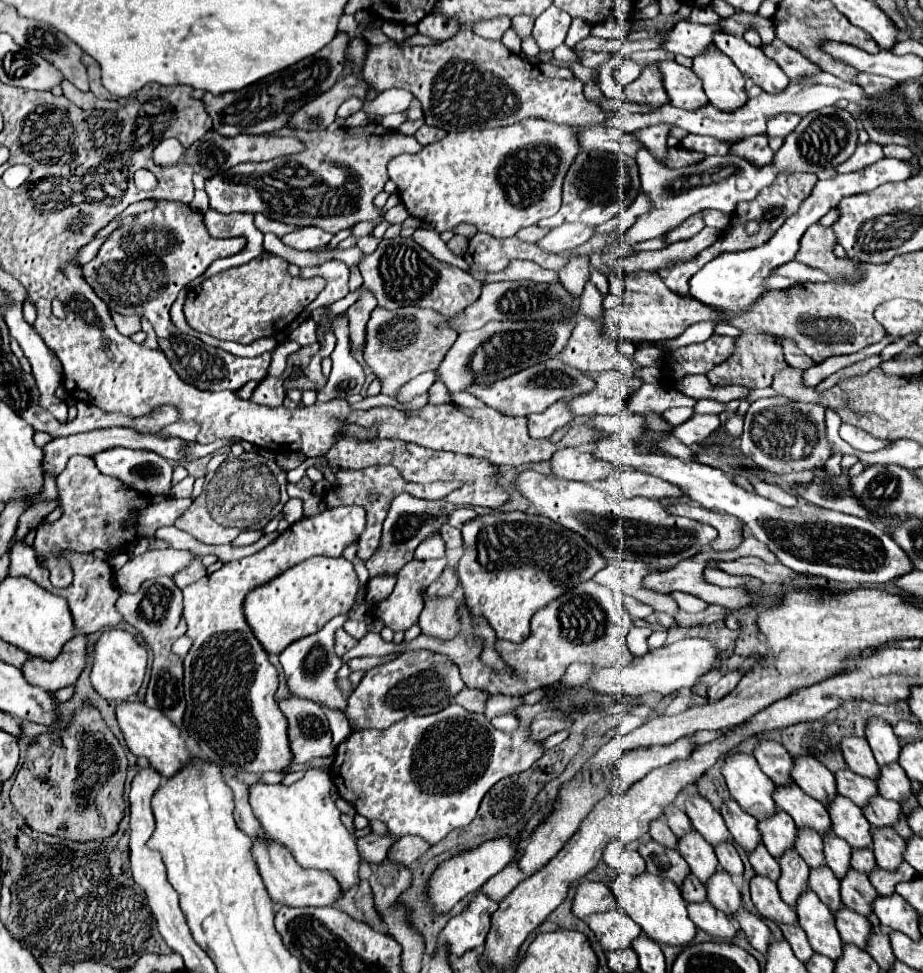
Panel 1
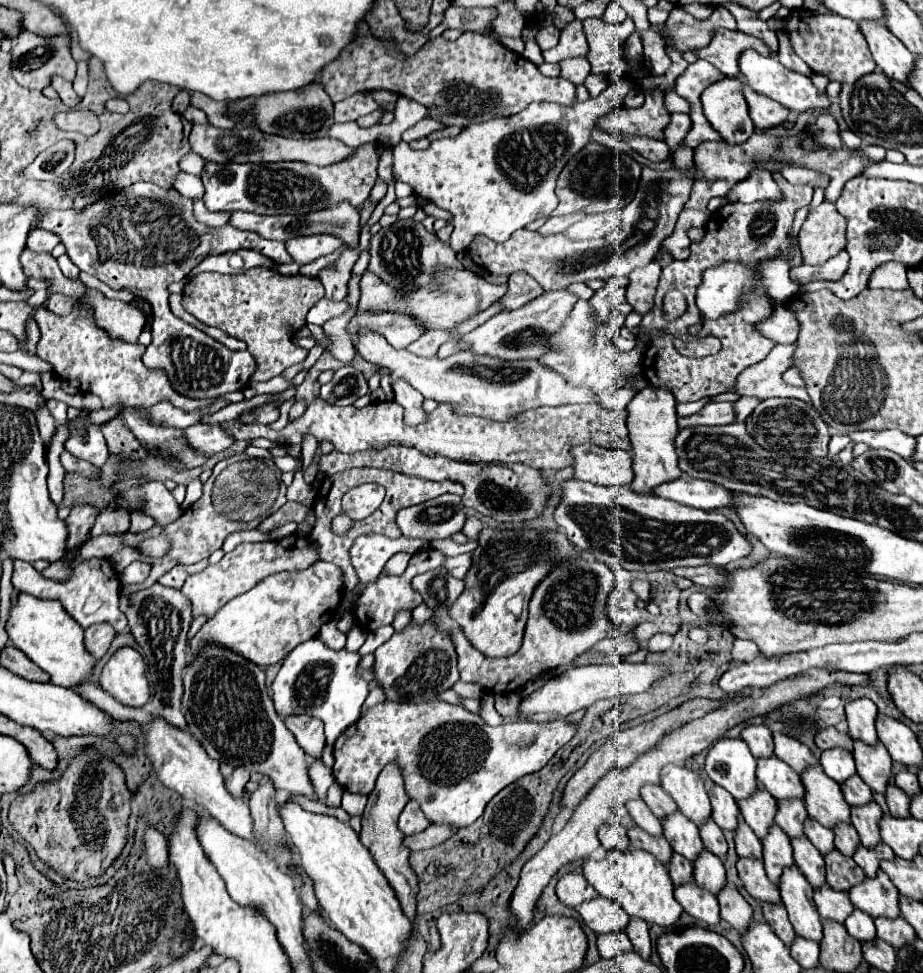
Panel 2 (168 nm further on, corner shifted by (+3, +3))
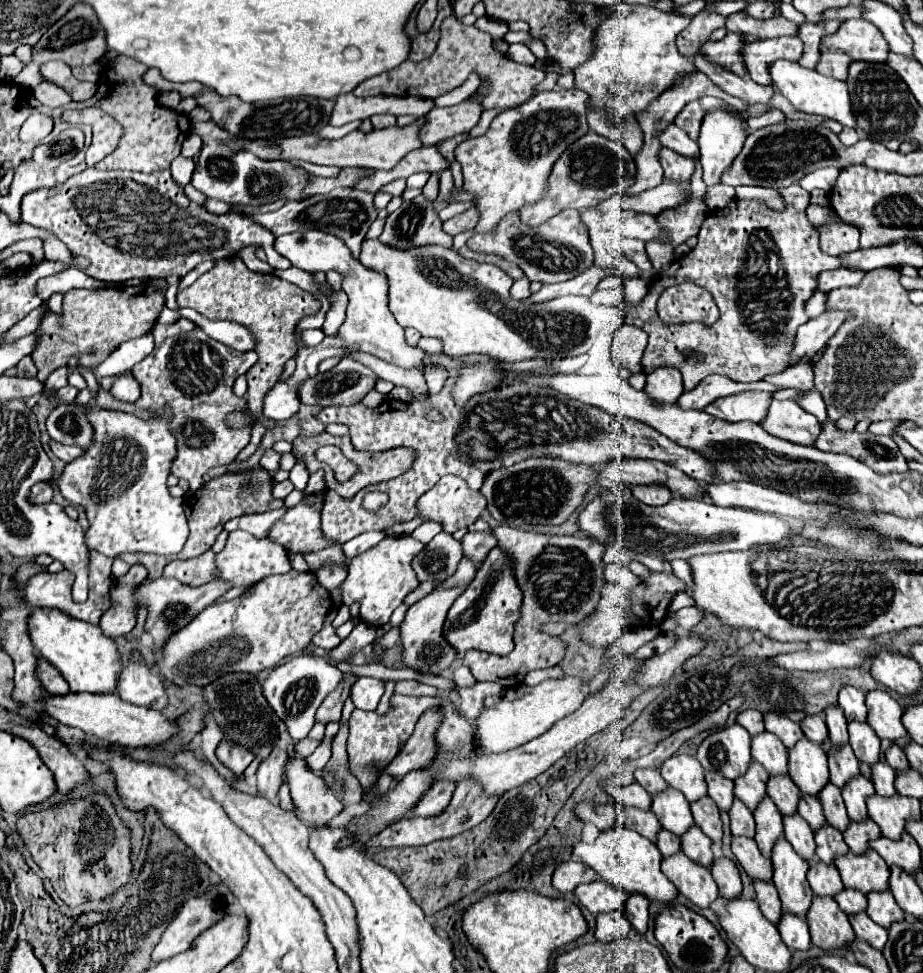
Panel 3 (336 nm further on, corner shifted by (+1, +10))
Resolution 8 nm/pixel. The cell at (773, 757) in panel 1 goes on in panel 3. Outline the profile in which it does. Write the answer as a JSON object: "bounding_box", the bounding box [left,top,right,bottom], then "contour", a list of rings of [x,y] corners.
{"bounding_box":[736,710,766,736],"contour":[[[744,710],[738,714],[736,722],[740,726],[744,726],[748,730],[750,736],[756,736],[756,734],[762,734],[766,728],[764,728],[764,716],[758,712],[758,710]]]}

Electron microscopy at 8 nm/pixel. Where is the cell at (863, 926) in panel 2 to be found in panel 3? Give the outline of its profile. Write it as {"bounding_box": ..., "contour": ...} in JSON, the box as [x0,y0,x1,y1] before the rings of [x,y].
{"bounding_box":[836,888,868,914],"contour":[[[844,888],[838,896],[836,896],[836,902],[838,906],[848,914],[860,914],[860,912],[866,912],[866,906],[868,906],[868,900],[862,892],[858,890],[850,890],[850,888]]]}

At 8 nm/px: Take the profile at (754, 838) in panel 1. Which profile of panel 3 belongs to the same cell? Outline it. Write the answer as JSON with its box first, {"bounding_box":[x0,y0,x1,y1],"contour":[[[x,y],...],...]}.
{"bounding_box":[706,772,734,812],"contour":[[[708,772],[706,784],[708,784],[708,796],[716,802],[716,806],[720,810],[728,812],[732,808],[732,802],[734,802],[734,794],[732,794],[734,782],[716,774],[716,772]]]}

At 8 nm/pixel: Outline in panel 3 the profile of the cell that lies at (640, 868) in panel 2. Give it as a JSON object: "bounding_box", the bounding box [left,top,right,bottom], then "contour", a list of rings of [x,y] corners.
{"bounding_box":[574,824,678,904],"contour":[[[622,824],[608,832],[600,832],[600,836],[592,844],[578,842],[574,846],[574,858],[582,860],[604,882],[608,882],[614,888],[624,890],[628,896],[640,894],[640,896],[646,896],[648,900],[660,902],[660,904],[670,904],[678,896],[678,890],[674,888],[674,884],[660,870],[660,864],[662,864],[660,850],[648,838],[632,832],[630,828],[626,828]]]}

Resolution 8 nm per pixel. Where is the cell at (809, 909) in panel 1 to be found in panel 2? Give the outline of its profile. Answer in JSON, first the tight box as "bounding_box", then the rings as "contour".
{"bounding_box":[780,865,822,941],"contour":[[[792,865],[782,871],[780,897],[788,911],[788,919],[796,935],[822,941],[822,921],[812,901],[812,885],[806,881],[802,871]]]}

